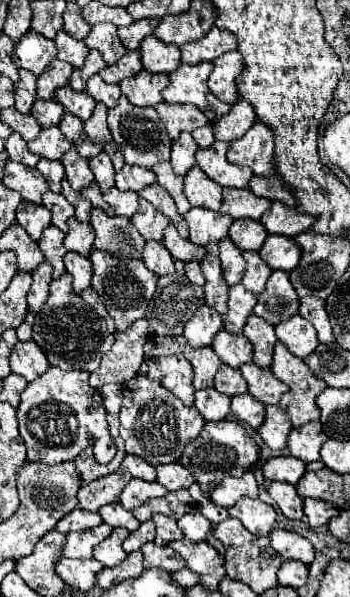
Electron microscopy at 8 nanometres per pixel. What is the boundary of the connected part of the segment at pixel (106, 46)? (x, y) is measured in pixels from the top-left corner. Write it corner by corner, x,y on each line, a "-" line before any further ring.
102,22
102,24
92,26
92,32
86,36
84,42
86,42
88,48
100,50
102,56
104,56
104,62
106,62
108,66
116,64
116,62
126,54
126,48
124,48
122,42
118,40
116,26
110,24
110,22

